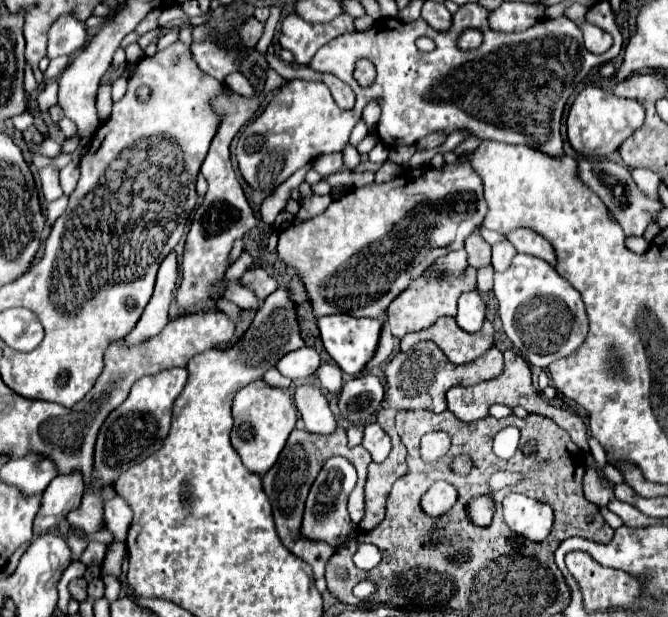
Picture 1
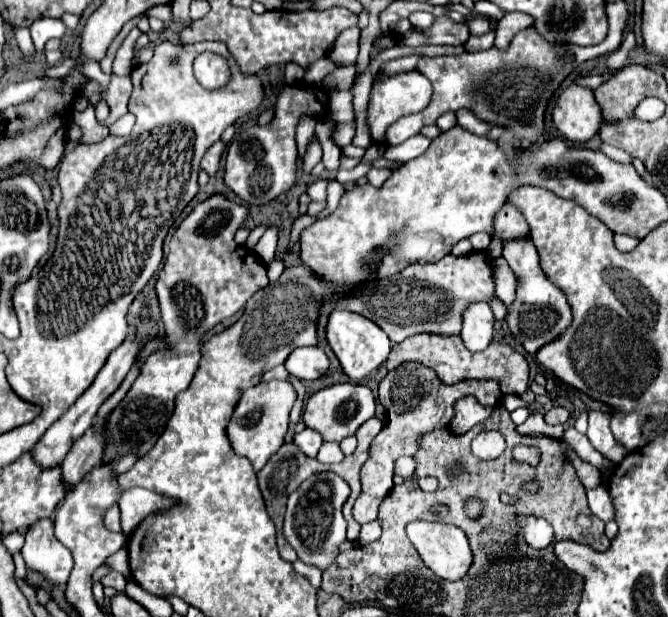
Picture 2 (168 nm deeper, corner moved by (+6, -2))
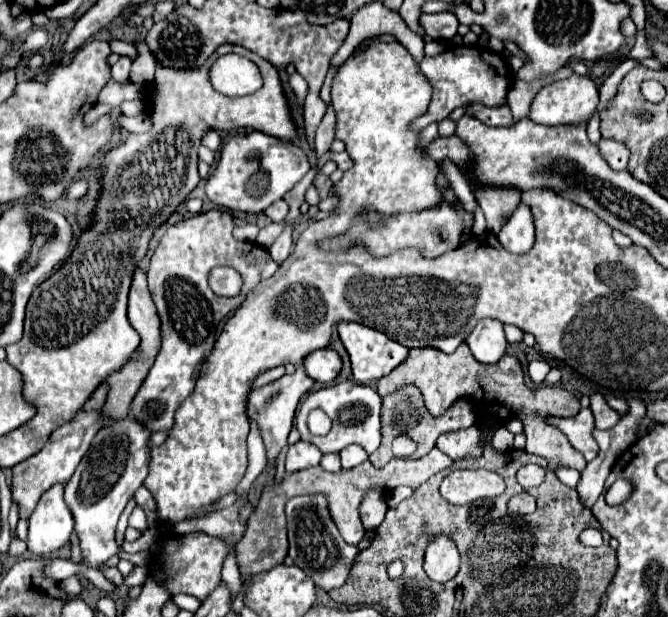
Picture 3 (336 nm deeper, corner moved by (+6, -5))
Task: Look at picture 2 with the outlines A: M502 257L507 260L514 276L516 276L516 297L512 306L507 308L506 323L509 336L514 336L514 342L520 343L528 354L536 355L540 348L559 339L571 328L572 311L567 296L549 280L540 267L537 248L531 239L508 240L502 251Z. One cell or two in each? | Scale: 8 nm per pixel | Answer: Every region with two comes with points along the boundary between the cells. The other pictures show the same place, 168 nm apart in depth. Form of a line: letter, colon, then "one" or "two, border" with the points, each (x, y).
A: one

